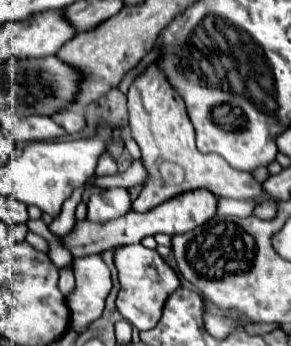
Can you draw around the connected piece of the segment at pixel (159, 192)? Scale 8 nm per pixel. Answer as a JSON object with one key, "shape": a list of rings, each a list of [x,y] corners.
{"shape":[[[158,61],[150,63],[130,85],[128,121],[130,121],[130,133],[134,141],[140,145],[142,161],[150,173],[148,183],[144,185],[140,197],[132,203],[132,211],[146,213],[156,205],[164,203],[166,199],[198,187],[206,187],[218,197],[230,197],[242,201],[254,201],[266,195],[262,183],[258,183],[252,173],[230,169],[226,161],[222,161],[222,157],[204,155],[196,149],[194,125],[186,113],[186,103],[182,95],[174,89],[174,85],[166,79],[166,73],[162,73]]]}

